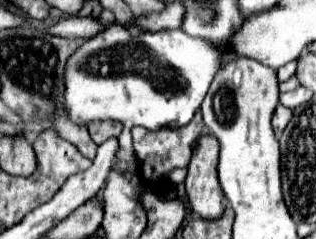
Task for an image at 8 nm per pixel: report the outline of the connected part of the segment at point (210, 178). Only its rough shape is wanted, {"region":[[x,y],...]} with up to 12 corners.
{"region":[[201,135],[185,179],[191,211],[217,219],[229,203],[217,181],[217,139]]}

